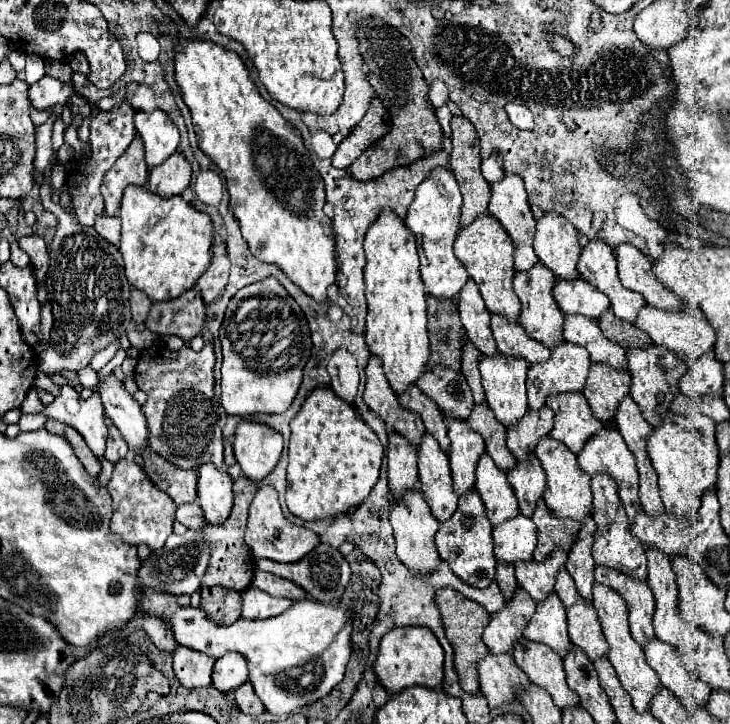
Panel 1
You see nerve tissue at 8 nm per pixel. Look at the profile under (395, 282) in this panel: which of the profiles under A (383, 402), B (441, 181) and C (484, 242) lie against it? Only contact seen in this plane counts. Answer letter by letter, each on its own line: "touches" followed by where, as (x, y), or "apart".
A: touches (384, 374)
B: touches (417, 255)
C: apart

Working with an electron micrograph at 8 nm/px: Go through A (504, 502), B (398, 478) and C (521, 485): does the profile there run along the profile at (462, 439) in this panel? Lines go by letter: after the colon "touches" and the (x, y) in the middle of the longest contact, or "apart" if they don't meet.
A: touches (475, 469)
B: apart
C: apart

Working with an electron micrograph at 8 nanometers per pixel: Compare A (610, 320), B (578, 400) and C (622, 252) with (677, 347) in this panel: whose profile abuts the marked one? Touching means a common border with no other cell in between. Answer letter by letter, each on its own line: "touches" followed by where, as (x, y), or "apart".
A: touches (644, 332)
B: apart
C: touches (665, 310)

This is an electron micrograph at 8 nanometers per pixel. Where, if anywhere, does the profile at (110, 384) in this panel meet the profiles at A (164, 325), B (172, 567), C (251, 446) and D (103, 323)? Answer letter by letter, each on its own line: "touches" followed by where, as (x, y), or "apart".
A: apart
B: apart
C: apart
D: apart

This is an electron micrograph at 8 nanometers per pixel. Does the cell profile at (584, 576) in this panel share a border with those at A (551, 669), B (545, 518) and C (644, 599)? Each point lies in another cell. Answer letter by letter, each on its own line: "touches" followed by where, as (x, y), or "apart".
A: apart
B: touches (576, 538)
C: touches (593, 574)

